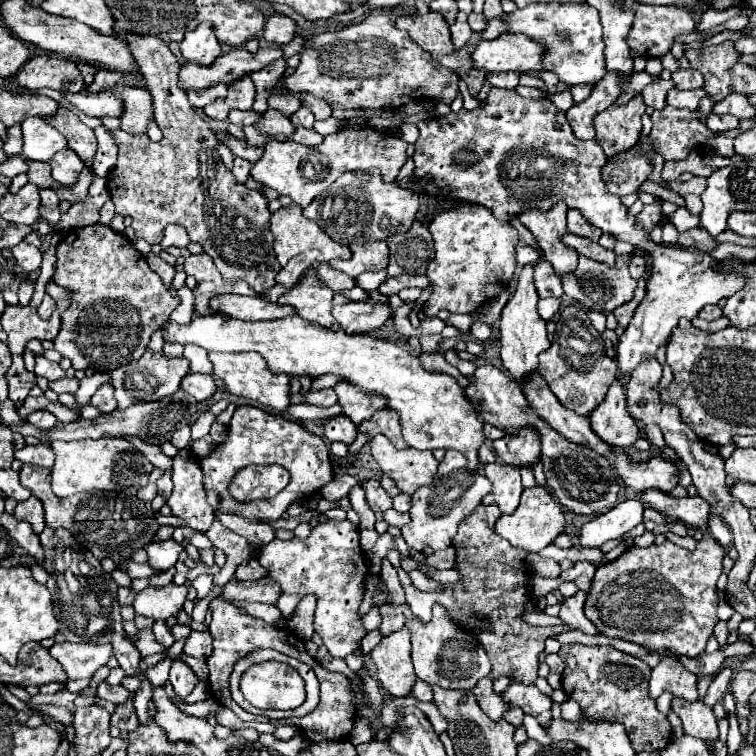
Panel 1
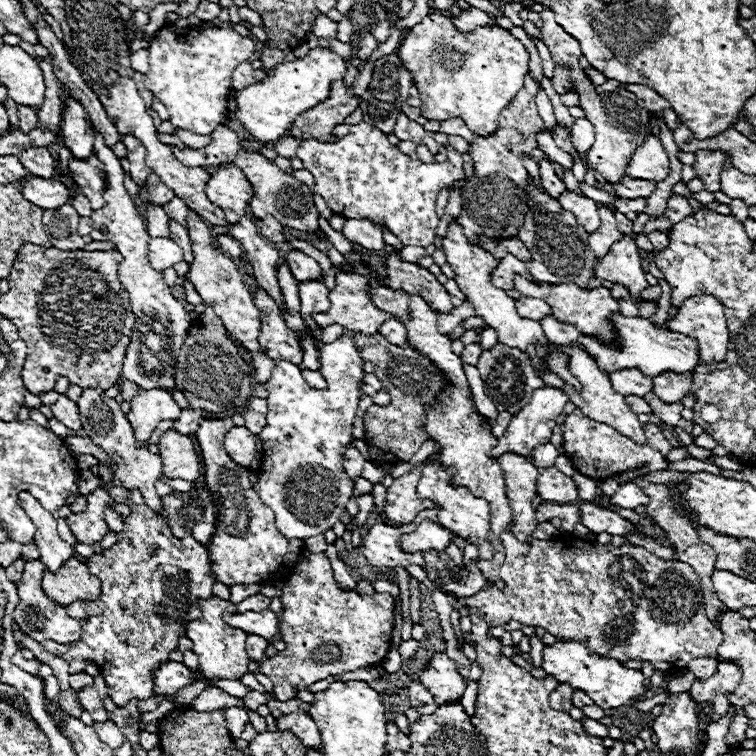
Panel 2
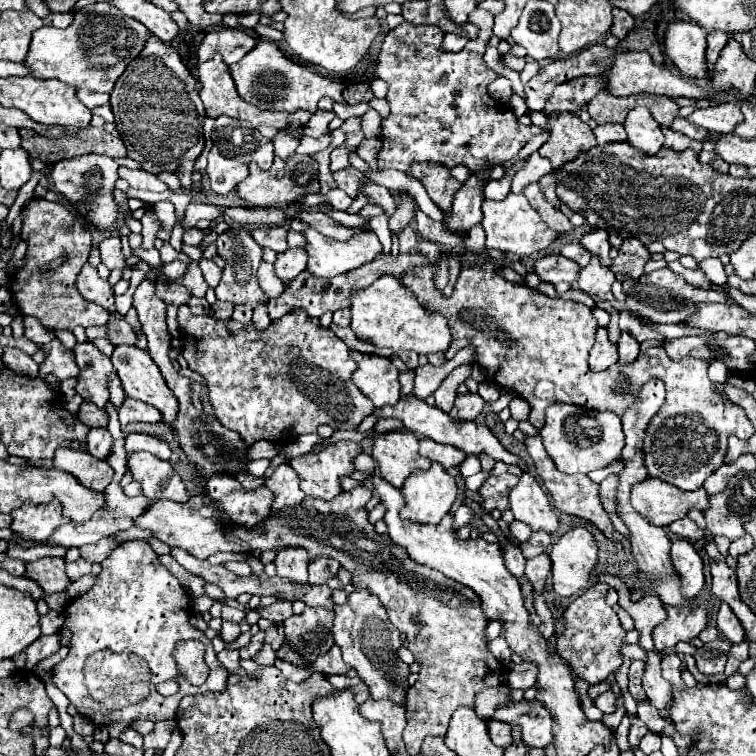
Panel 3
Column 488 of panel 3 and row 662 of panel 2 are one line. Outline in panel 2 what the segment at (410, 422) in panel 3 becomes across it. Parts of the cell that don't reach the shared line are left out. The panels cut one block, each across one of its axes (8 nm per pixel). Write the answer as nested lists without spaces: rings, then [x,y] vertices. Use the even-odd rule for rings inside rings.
[[[436,654],[426,672],[420,676],[420,682],[430,690],[438,706],[446,702],[458,702],[466,690],[464,678],[456,670],[456,662],[448,654]]]

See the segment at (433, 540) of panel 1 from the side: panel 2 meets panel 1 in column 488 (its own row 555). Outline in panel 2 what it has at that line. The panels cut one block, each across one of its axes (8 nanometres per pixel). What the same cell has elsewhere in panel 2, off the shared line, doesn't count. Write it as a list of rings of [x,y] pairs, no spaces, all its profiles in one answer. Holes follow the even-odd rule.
[[[432,462],[426,464],[422,468],[422,478],[418,482],[418,496],[420,498],[430,498],[438,504],[438,520],[442,526],[450,528],[452,532],[456,532],[460,538],[464,540],[474,540],[480,548],[482,558],[490,558],[494,552],[490,548],[490,544],[486,542],[486,532],[488,532],[488,504],[480,498],[474,498],[472,494],[468,494],[464,488],[456,488],[450,484],[450,476],[454,474],[452,468],[442,468],[440,462]]]

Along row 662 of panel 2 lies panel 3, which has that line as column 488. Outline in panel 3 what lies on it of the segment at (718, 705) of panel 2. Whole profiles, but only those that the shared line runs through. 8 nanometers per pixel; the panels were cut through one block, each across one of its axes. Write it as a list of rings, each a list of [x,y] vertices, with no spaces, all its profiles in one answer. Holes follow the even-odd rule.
[[[490,718],[490,720],[486,720],[486,726],[488,726],[488,736],[495,745],[506,748],[513,742],[510,724]]]

